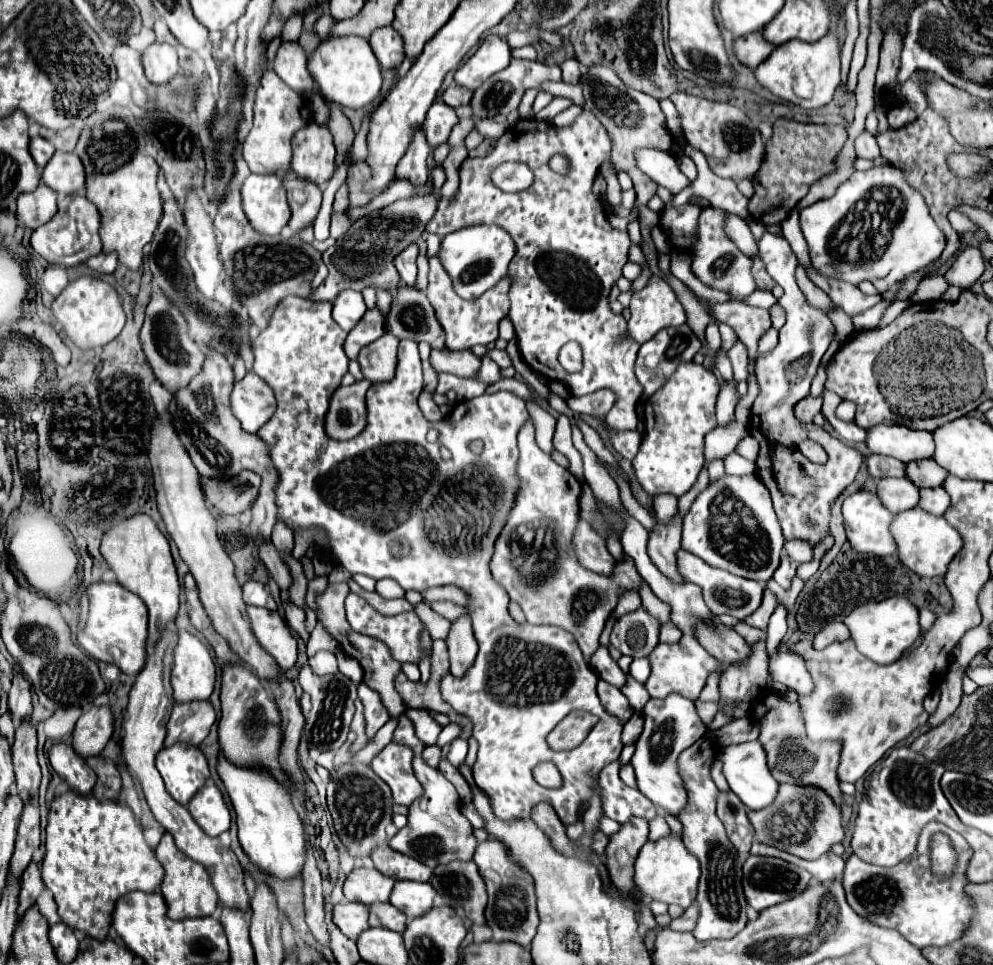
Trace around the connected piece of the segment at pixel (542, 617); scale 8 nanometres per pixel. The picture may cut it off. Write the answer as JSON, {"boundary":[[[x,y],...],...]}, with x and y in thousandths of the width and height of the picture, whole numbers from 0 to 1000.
{"boundary":[[[533,433],[523,446],[523,479],[519,491],[523,495],[523,506],[519,512],[519,524],[498,560],[498,570],[494,578],[496,599],[511,611],[515,622],[519,622],[533,647],[555,647],[575,655],[593,686],[593,680],[603,669],[603,659],[609,649],[611,638],[621,628],[625,611],[644,609],[646,597],[641,595],[637,580],[631,578],[629,584],[621,584],[617,597],[603,597],[589,591],[577,570],[575,555],[583,539],[583,510],[585,504],[581,495],[557,479],[557,475],[543,466],[539,460],[539,439]]]}

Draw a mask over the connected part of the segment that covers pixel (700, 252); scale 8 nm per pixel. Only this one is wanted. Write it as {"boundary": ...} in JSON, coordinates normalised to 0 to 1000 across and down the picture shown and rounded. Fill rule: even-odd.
{"boundary":[[[708,216],[706,224],[704,224],[704,240],[702,240],[702,253],[696,259],[696,267],[698,267],[698,282],[716,298],[734,303],[738,309],[746,311],[752,305],[756,305],[760,301],[760,288],[756,286],[756,276],[758,269],[752,267],[742,255],[740,251],[736,251],[736,247],[732,245],[732,240],[728,238],[728,226],[732,226],[732,220],[726,216]]]}

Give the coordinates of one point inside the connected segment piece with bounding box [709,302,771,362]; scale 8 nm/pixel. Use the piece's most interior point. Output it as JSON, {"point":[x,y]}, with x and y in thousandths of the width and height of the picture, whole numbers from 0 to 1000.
{"point":[755,335]}

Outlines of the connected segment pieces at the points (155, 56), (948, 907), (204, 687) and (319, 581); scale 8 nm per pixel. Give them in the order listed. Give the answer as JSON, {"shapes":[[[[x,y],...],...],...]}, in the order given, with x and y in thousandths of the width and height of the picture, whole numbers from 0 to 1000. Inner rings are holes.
{"shapes":[[[[160,44],[152,46],[144,54],[144,70],[146,70],[146,79],[154,87],[168,87],[182,75],[178,66],[176,50],[170,46],[160,46]]],[[[936,852],[925,864],[921,883],[899,899],[887,899],[887,897],[873,895],[871,891],[859,885],[853,891],[853,897],[849,904],[849,918],[853,924],[853,935],[867,951],[873,951],[875,955],[887,962],[899,962],[907,966],[923,982],[954,980],[966,974],[974,966],[974,962],[978,960],[978,951],[982,949],[980,931],[972,924],[972,918],[976,916],[972,902],[976,897],[978,887],[980,887],[980,881],[968,864],[954,858],[952,854]],[[940,862],[954,864],[962,881],[966,883],[966,897],[964,897],[966,902],[962,902],[962,910],[958,910],[958,914],[944,912],[938,906],[938,899],[934,895],[936,893],[934,875]]],[[[180,653],[172,692],[174,723],[178,727],[208,725],[217,711],[217,686],[208,667],[188,653]]],[[[317,597],[313,603],[311,603],[311,611],[309,611],[309,628],[313,628],[313,632],[317,632],[317,636],[321,634],[321,628],[319,628],[319,618],[325,613],[325,609],[329,607],[329,599],[327,597]]]]}

